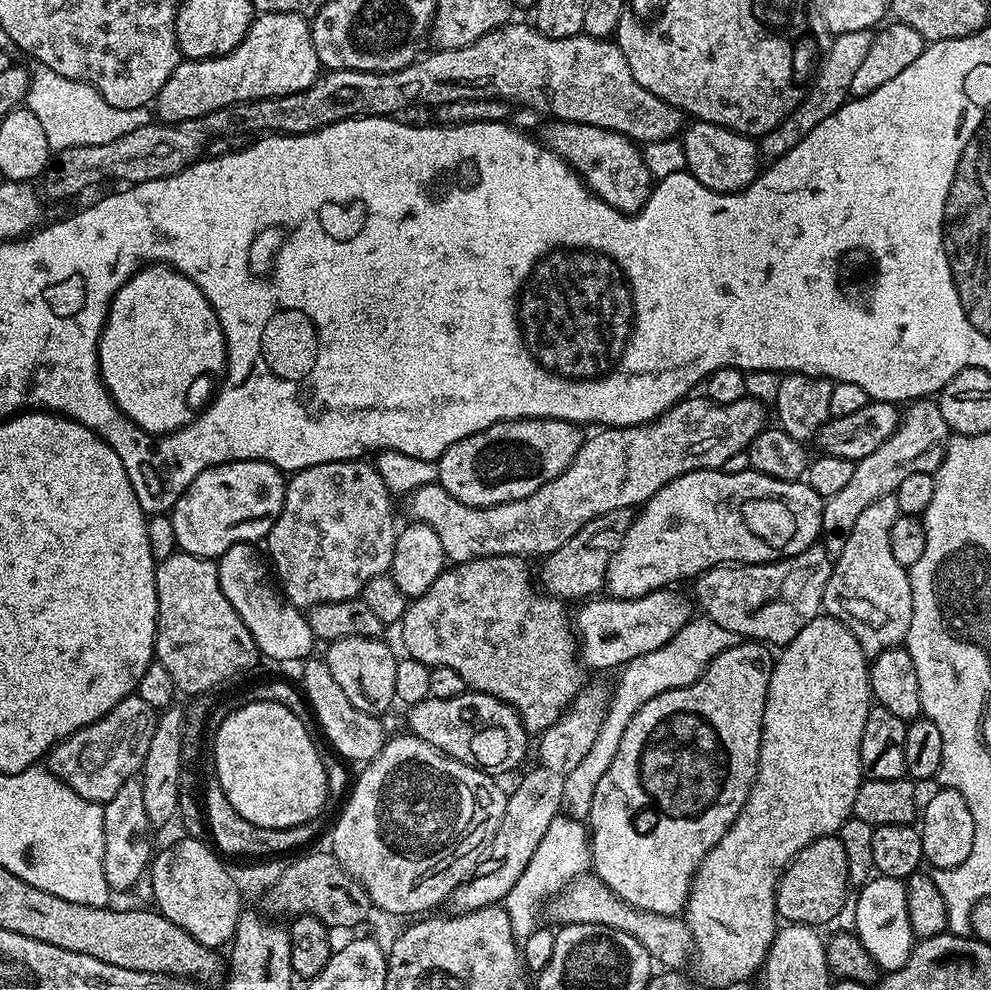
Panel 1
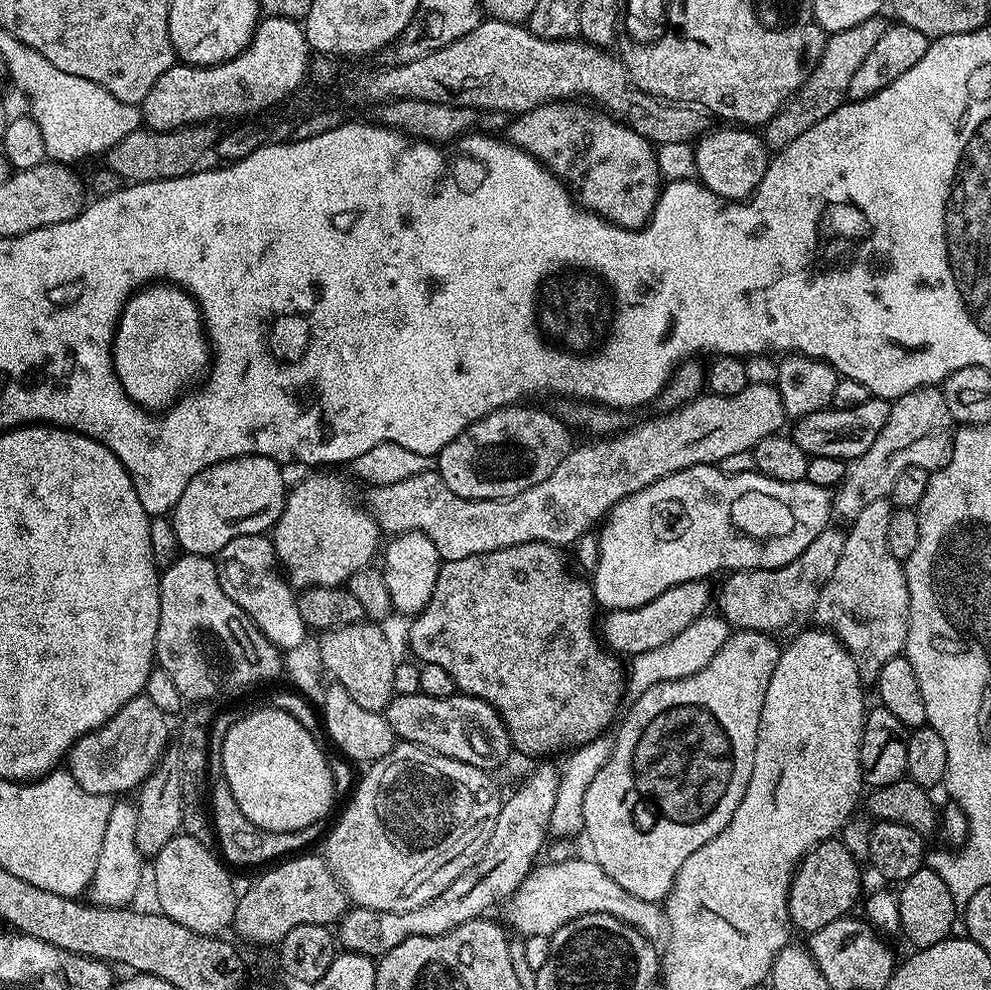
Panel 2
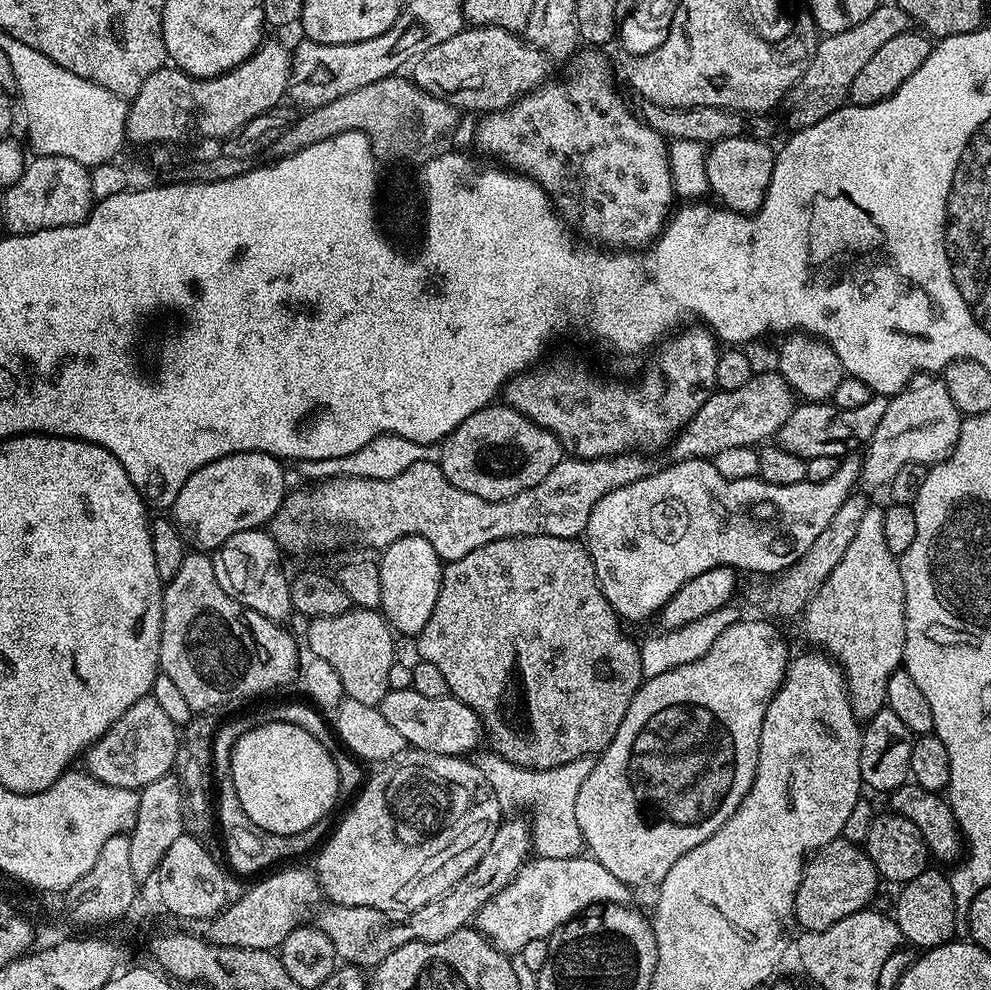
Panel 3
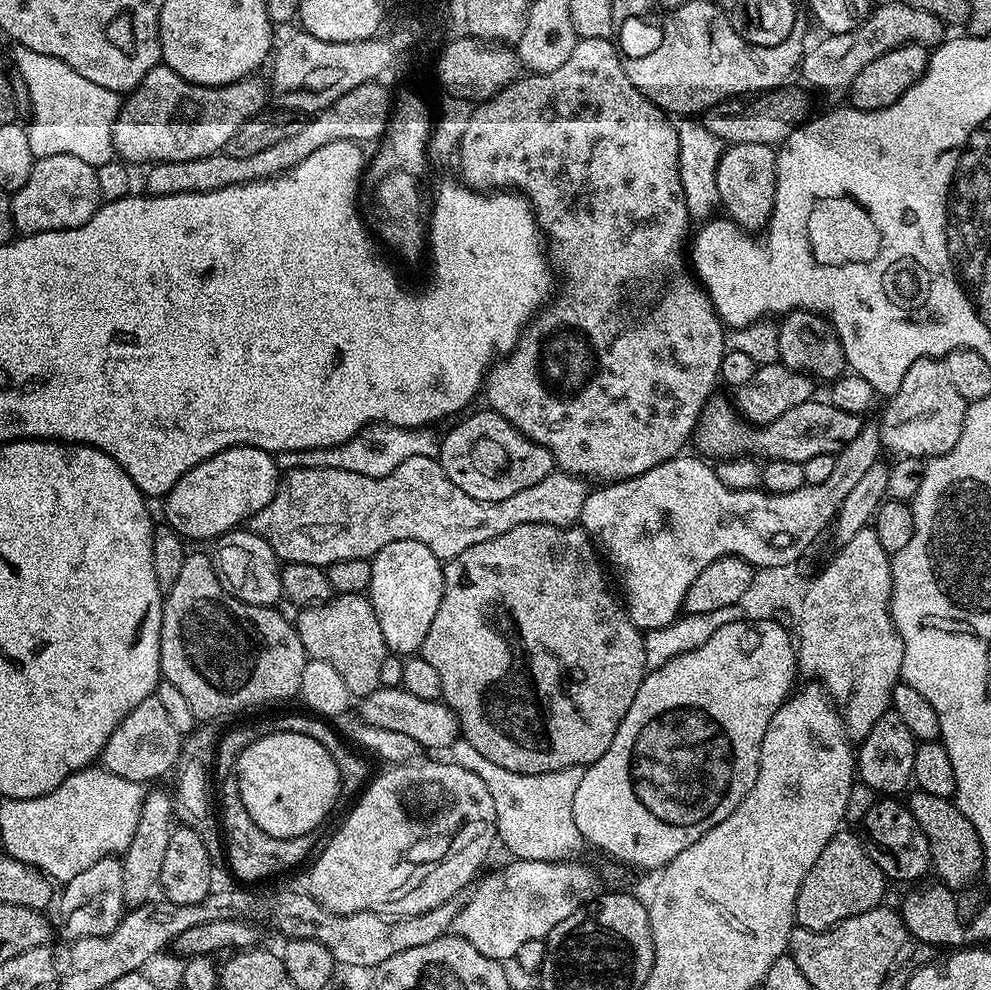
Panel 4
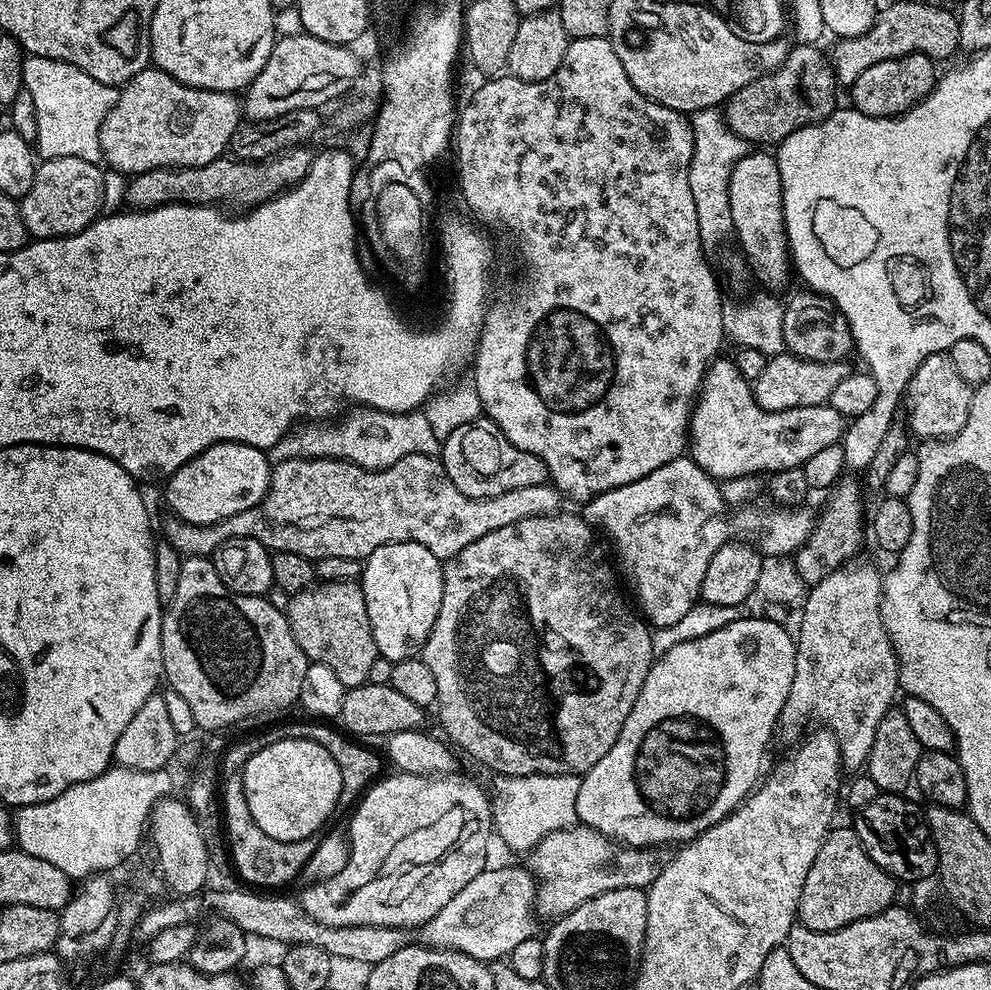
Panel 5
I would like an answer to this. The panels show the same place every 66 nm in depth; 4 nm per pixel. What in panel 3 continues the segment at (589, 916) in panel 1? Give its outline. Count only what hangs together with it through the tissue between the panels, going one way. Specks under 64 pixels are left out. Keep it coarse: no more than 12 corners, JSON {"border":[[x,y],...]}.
{"border":[[581,854],[525,860],[474,919],[519,954],[633,889]]}

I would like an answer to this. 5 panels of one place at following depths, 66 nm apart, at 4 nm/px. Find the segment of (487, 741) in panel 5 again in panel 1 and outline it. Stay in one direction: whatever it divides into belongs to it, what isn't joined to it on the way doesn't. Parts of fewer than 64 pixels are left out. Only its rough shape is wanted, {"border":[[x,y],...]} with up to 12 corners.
{"border":[[522,556],[445,567],[407,655],[546,731],[580,693],[573,617]]}

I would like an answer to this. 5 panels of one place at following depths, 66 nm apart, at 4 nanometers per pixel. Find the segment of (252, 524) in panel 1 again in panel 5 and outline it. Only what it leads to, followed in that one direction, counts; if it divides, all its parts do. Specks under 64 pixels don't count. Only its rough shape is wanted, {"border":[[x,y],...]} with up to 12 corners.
{"border":[[222,442],[169,476],[171,515],[198,526],[258,506],[265,449]]}

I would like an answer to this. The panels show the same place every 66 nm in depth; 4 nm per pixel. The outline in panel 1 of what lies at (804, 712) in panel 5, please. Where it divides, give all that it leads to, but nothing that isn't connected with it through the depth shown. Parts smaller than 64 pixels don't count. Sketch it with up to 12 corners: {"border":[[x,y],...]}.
{"border":[[895,495],[844,539],[823,611],[869,658],[910,630],[908,569],[890,550]]}

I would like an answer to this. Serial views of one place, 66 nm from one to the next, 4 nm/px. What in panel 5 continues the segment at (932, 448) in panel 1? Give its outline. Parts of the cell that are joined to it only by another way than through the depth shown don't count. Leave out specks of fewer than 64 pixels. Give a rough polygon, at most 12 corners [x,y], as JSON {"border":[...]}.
{"border":[[947,352],[908,383],[913,437],[947,440],[966,426],[973,385]]}

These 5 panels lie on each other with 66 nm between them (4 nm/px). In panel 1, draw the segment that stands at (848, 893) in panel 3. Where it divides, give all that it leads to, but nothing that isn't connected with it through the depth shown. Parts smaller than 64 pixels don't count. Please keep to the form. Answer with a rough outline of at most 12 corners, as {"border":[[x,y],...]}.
{"border":[[839,835],[803,848],[780,873],[776,914],[828,924],[850,885]]}

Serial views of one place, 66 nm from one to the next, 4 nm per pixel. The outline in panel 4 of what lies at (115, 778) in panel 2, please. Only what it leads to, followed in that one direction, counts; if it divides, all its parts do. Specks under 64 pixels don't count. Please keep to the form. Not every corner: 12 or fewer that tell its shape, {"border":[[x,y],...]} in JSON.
{"border":[[153,694],[118,722],[102,764],[147,785],[177,767],[182,733]]}

